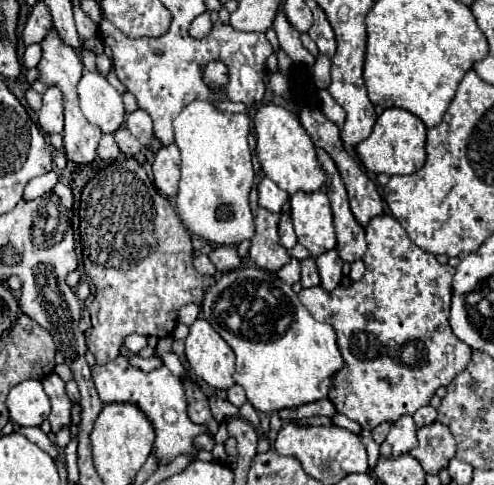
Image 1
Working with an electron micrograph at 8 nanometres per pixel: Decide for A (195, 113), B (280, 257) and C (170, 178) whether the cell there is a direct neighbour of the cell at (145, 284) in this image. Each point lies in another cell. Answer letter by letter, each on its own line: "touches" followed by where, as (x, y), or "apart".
A: touches (180, 219)
B: apart
C: touches (161, 192)

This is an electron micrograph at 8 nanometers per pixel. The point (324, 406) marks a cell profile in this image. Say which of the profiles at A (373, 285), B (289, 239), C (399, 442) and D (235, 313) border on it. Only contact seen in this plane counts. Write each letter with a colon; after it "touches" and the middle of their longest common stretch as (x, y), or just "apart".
A: touches (334, 404)
B: apart
C: apart
D: touches (301, 404)

